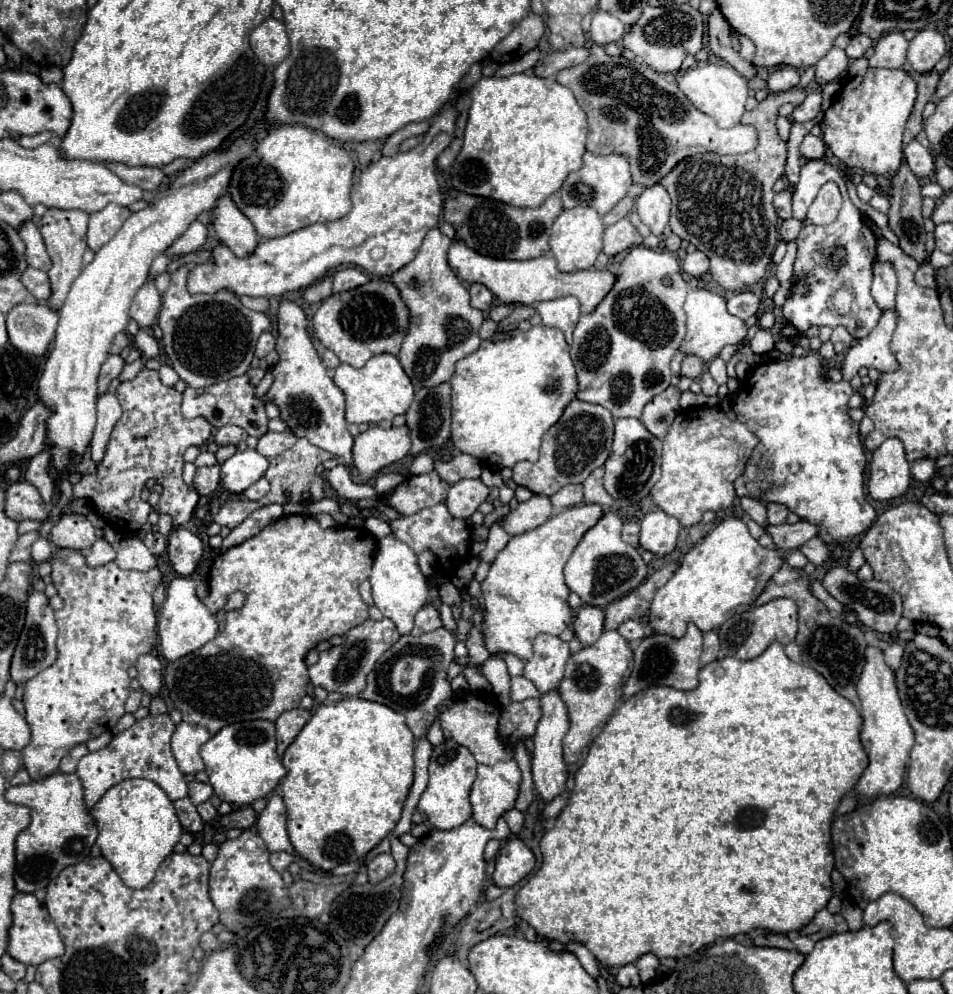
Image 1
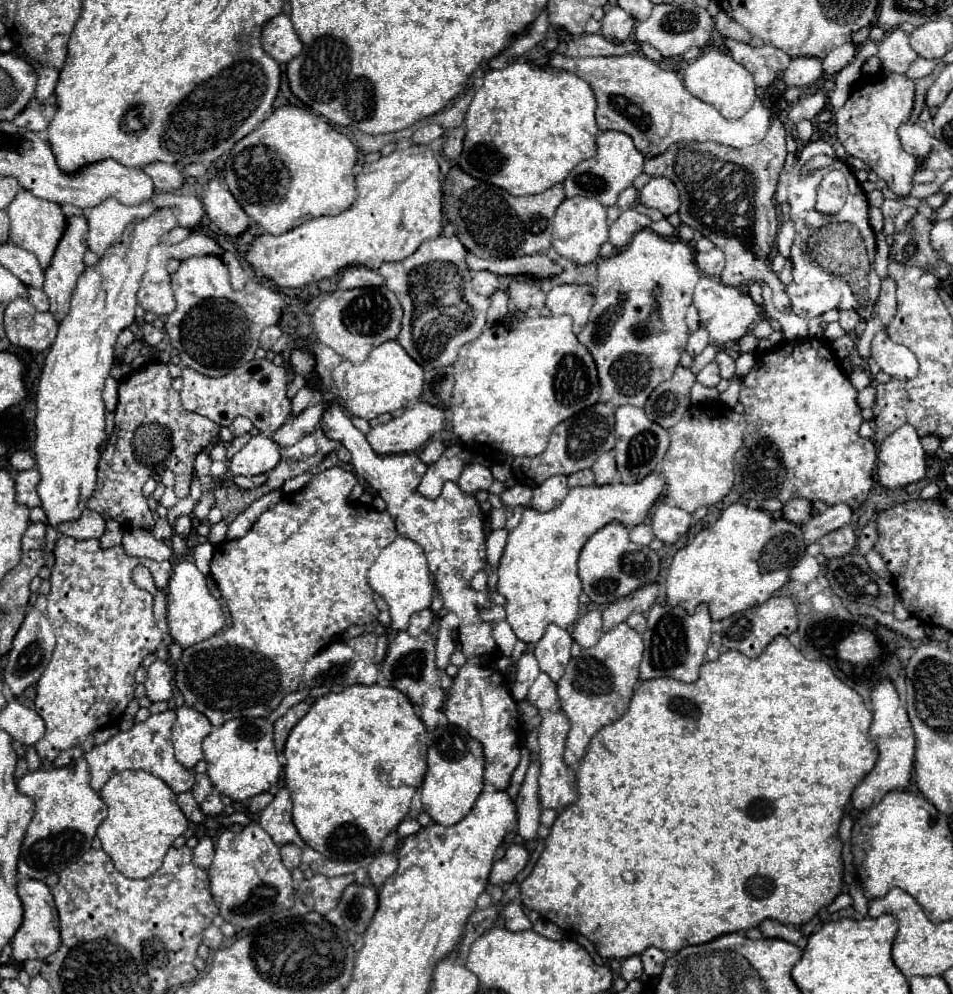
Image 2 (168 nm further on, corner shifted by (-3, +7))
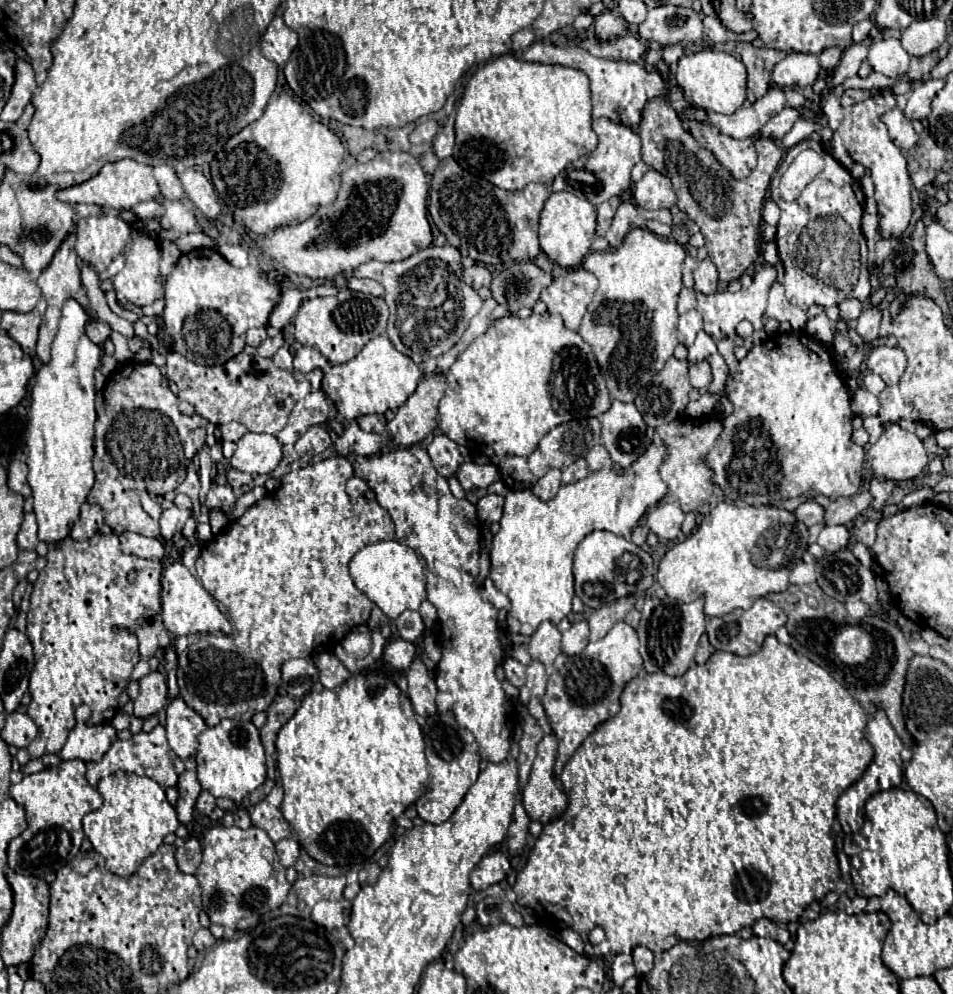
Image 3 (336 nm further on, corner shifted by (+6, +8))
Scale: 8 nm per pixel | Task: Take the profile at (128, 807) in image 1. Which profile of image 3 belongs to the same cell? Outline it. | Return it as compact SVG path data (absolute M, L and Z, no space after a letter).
M116 772L98 782L98 792L104 798L100 810L84 816L84 834L92 842L94 850L106 860L106 868L122 878L138 872L140 864L158 850L164 836L176 832L180 820L176 810L168 804L164 790L148 776L130 772Z

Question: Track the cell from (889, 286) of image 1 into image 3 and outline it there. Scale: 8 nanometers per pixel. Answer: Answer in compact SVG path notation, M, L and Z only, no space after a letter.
M874 306L874 308L870 308L870 310L864 310L864 312L860 314L856 330L858 330L858 334L860 334L866 342L870 342L870 340L878 338L880 318L882 318L882 312L880 312L880 308L878 308L878 306Z

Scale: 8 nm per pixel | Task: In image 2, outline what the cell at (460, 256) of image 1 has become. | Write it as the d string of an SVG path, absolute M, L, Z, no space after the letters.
M467 253L467 265L473 271L485 269L495 275L533 275L537 279L551 279L561 273L561 267L543 253L507 259L481 259L475 253Z

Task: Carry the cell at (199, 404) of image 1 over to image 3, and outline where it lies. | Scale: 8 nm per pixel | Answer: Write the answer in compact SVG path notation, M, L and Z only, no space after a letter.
M240 354L222 366L200 366L186 360L168 360L168 372L174 372L178 398L194 406L194 412L214 426L232 420L244 424L250 432L278 434L298 400L296 380L292 372L276 368L270 358Z

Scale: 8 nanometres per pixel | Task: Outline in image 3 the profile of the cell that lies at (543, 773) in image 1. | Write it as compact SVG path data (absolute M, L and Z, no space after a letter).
M544 734L538 744L538 756L532 764L530 780L522 790L524 808L532 820L542 824L558 818L568 804L568 794L554 782L554 760L558 750L558 738Z

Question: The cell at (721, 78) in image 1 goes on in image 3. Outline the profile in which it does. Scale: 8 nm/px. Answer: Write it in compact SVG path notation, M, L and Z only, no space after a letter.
M700 50L696 54L682 56L676 68L676 82L692 106L720 112L720 114L734 114L747 98L746 68L736 56L728 52Z

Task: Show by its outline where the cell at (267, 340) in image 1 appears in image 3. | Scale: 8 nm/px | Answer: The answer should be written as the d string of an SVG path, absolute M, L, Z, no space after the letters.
M250 328L248 334L246 334L246 342L248 342L250 346L256 346L256 348L258 348L266 338L268 338L268 336L266 336L266 328Z

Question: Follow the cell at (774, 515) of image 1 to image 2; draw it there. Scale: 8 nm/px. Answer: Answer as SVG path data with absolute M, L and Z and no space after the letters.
M789 499L783 503L783 517L787 517L787 521L807 523L811 519L809 511L811 511L811 503L807 499Z

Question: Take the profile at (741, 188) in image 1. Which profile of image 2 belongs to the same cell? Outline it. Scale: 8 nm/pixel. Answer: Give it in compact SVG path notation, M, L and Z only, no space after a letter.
M775 119L771 121L765 139L747 153L713 141L681 141L667 151L649 157L643 167L647 175L667 177L677 185L681 195L681 223L709 237L715 247L725 253L727 259L721 273L725 285L763 281L769 273L769 253L781 223L775 203L775 187L787 155L785 137L787 131L783 121Z

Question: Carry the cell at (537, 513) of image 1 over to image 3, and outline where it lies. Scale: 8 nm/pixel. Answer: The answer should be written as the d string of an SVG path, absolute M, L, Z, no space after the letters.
M552 468L548 470L546 476L542 476L534 486L532 486L532 492L540 498L540 500L552 500L556 496L556 492L560 490L562 482L560 482L560 470Z

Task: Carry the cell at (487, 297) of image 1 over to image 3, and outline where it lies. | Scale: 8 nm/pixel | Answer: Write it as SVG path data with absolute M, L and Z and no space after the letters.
M480 264L464 270L464 282L470 284L474 290L478 290L478 288L482 288L482 286L490 286L490 278L492 278L492 276L490 276L490 272L486 270L486 266L480 266Z

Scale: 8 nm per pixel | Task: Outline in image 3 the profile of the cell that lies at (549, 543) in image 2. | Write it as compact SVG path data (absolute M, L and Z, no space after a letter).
M654 440L652 446L626 470L616 472L616 470L598 470L590 472L584 480L578 480L574 484L566 484L558 490L558 494L542 502L538 500L530 490L518 490L506 494L506 504L504 504L504 514L500 520L500 532L492 540L492 550L490 550L490 560L492 560L492 570L490 578L494 586L504 592L512 606L506 616L506 624L510 632L514 634L534 634L540 622L548 620L552 624L558 624L564 620L570 610L572 610L572 598L574 598L574 576L572 576L572 560L578 544L582 538L594 530L608 530L618 536L624 536L626 540L630 538L632 530L638 525L638 520L646 513L648 506L654 506L662 496L666 494L666 484L662 482L658 468L666 456L664 446L660 440Z

